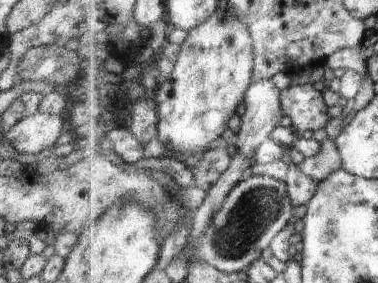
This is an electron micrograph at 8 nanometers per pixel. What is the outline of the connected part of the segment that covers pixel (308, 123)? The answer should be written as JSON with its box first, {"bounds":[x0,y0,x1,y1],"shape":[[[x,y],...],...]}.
{"bounds":[282,81,331,132],"shape":[[[312,81],[282,91],[282,95],[283,108],[298,132],[314,132],[328,127],[331,118],[328,105],[322,91],[318,91]]]}

